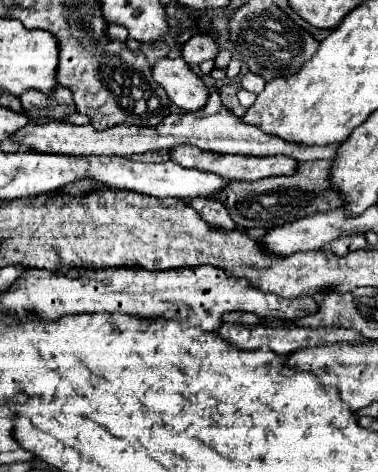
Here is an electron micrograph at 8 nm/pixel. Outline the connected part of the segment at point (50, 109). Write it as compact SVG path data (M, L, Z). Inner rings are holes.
M63 86L55 88L55 92L51 92L51 96L43 96L43 92L27 92L23 96L19 96L23 110L27 110L27 118L29 120L37 120L37 118L55 118L55 120L63 120L67 114L75 112L75 104L71 98L71 92Z

